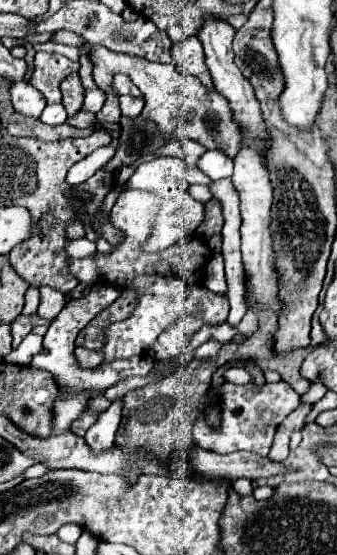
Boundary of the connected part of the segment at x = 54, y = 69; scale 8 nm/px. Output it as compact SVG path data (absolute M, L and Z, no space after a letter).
M37 52L33 66L35 70L31 74L31 84L47 98L47 104L61 102L59 92L61 80L79 70L79 62L71 62L61 54L49 54L49 52Z

